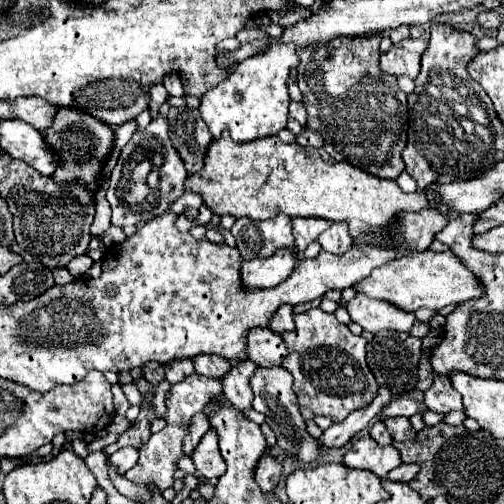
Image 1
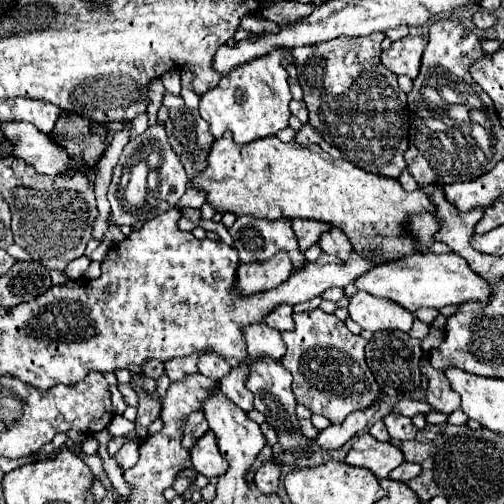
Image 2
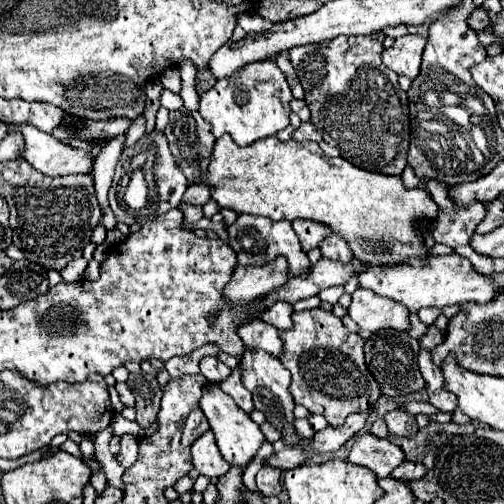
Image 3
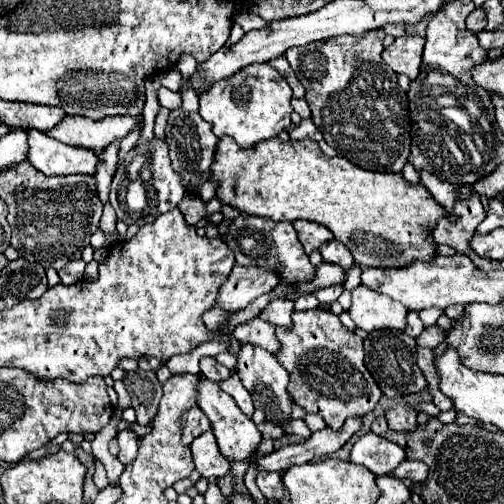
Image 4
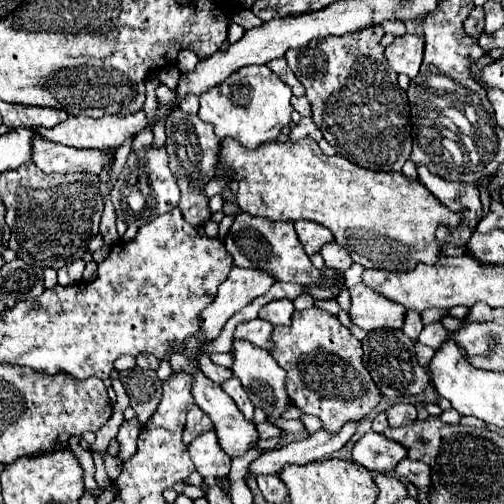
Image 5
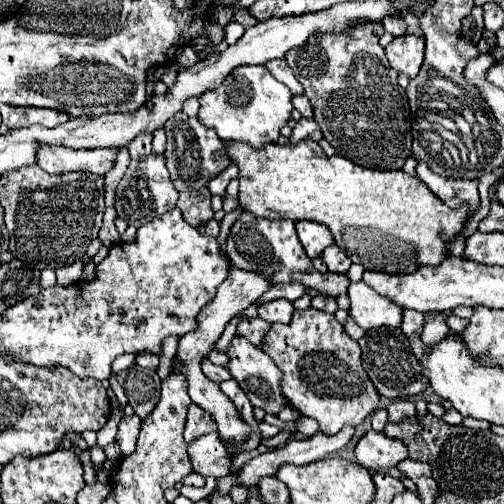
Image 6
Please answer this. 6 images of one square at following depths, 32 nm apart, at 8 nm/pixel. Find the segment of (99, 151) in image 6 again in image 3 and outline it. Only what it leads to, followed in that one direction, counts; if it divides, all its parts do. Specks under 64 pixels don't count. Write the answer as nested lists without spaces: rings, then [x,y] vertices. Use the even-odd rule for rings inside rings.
[[[8,124],[10,134],[22,134],[24,148],[20,156],[46,176],[88,174],[92,160],[82,152],[56,140],[52,134],[36,130],[32,124]]]

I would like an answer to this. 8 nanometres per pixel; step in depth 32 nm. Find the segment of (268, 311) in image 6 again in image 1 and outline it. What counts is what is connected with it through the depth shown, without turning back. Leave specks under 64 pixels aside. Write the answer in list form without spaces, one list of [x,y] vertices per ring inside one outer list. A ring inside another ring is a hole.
[[[280,306],[278,312],[274,314],[274,318],[270,320],[270,330],[276,334],[288,332],[294,328],[294,320],[292,320],[292,306]]]

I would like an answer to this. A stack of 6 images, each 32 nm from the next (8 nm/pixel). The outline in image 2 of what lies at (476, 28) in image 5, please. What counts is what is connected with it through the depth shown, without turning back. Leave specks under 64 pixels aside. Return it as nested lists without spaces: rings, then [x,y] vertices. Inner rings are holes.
[[[480,10],[480,12],[476,12],[476,14],[474,14],[472,22],[474,22],[474,24],[480,28],[480,30],[488,30],[488,28],[496,26],[496,22],[498,22],[498,20],[496,20],[496,16],[494,16],[494,14]]]

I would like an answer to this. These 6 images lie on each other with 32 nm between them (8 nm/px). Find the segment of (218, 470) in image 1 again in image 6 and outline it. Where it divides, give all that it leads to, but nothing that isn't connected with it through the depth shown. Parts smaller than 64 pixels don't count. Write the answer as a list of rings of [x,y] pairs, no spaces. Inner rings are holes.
[[[208,432],[188,444],[188,454],[194,466],[194,472],[204,478],[224,478],[230,472],[232,456],[220,444],[218,432]]]

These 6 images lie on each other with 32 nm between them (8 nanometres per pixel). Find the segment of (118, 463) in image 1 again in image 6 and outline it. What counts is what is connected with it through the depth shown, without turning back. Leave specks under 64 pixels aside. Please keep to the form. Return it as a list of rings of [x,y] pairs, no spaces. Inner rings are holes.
[[[134,414],[134,416],[124,416],[120,426],[118,426],[118,436],[116,436],[116,442],[120,444],[120,458],[126,458],[128,454],[132,454],[136,450],[136,438],[138,438],[138,432],[140,432],[140,424],[142,420]]]

